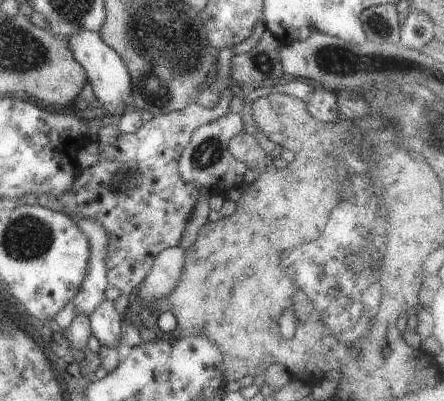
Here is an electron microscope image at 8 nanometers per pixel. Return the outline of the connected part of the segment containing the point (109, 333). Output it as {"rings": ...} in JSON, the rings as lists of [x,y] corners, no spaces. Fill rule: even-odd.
{"rings":[[[103,299],[99,307],[95,307],[90,315],[90,325],[93,335],[102,345],[107,347],[123,346],[123,328],[121,327],[122,314],[115,309],[115,303]]]}

